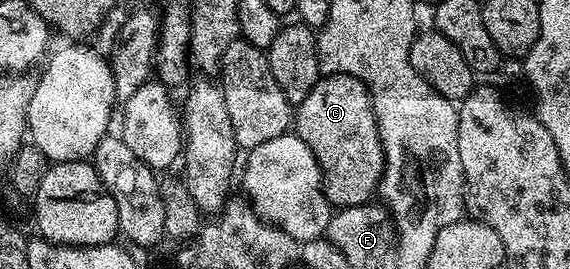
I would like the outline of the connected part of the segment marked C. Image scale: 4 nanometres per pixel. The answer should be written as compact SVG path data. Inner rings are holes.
M327 74L319 77L318 82L312 88L312 92L308 92L308 96L302 102L297 103L296 113L292 118L293 129L314 149L314 154L318 157L318 162L322 166L324 175L324 185L326 188L326 196L330 200L331 207L341 208L344 206L365 206L371 201L373 194L377 195L380 190L380 183L384 177L386 168L386 154L382 150L382 137L378 131L378 116L374 101L370 99L370 90L356 76L351 74Z

